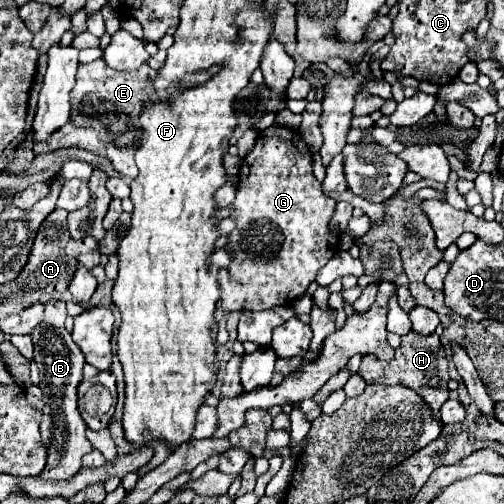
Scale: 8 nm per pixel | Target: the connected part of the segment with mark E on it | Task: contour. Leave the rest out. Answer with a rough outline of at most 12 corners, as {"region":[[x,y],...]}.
{"region":[[80,64],[72,118],[34,154],[80,146],[138,174],[156,70]]}

